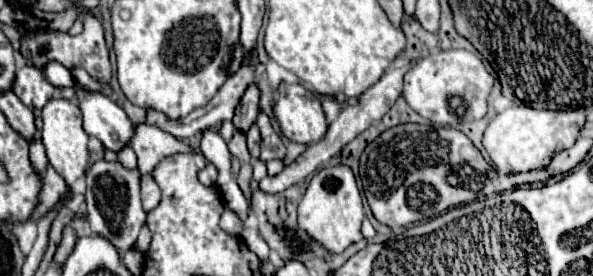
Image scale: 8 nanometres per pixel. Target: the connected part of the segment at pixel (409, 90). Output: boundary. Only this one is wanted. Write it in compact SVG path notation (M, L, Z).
M464 49L434 51L428 57L416 61L416 65L404 75L404 99L424 119L438 125L456 125L456 113L452 113L448 101L458 95L466 103L466 121L482 119L488 113L488 95L494 87L494 77L486 71L480 57Z

